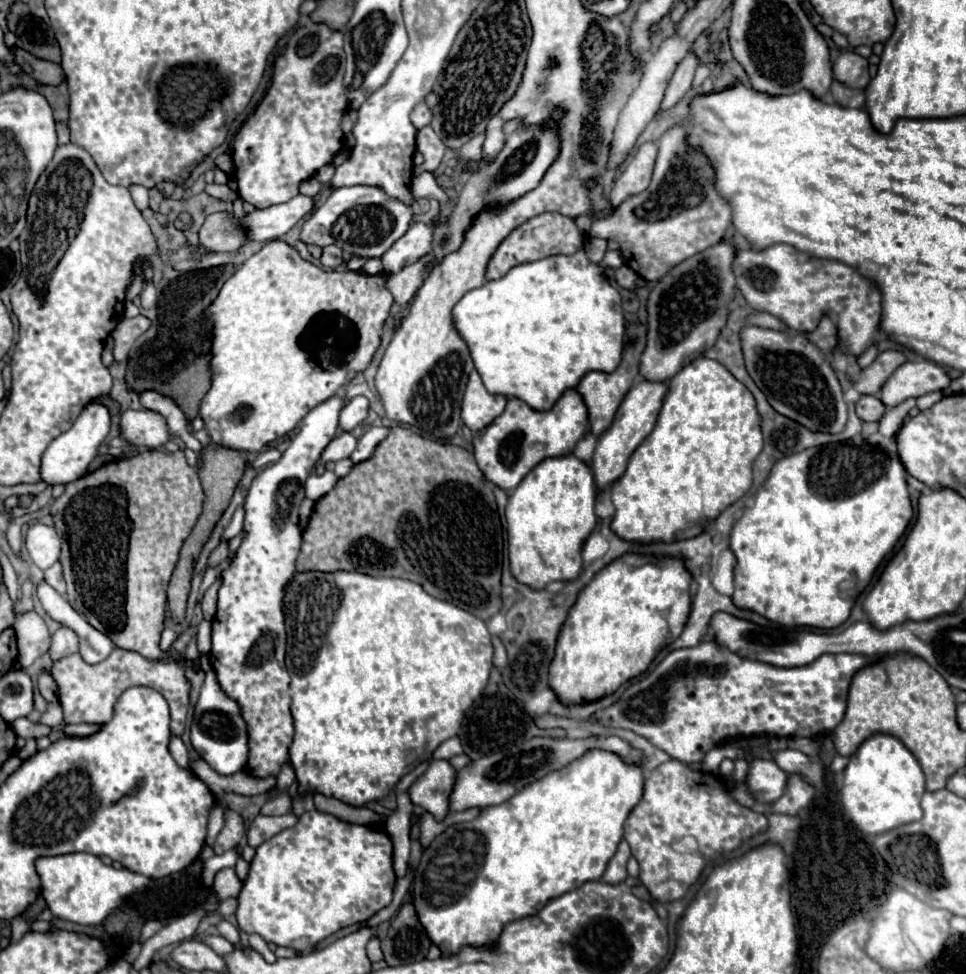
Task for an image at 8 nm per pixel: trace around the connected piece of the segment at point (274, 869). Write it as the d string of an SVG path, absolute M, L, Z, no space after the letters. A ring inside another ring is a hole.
M322 811L304 813L298 823L264 841L250 863L248 879L238 895L236 921L240 931L260 935L268 943L296 949L300 955L316 951L316 945L340 929L368 921L392 901L396 875L392 867L392 839L386 831L340 821Z

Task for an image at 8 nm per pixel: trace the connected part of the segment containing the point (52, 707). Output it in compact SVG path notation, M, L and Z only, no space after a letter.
M48 703L48 711L40 719L44 725L58 725L62 721L62 707L58 703Z

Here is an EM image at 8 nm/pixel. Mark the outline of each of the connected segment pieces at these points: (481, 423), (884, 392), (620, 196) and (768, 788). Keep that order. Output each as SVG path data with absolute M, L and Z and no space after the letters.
M472 371L462 401L462 421L466 427L478 433L504 411L506 403L508 403L506 397L488 393L478 371Z
M906 361L880 389L880 401L886 407L900 405L908 397L922 397L948 387L948 375L930 361Z
M642 143L638 147L628 167L624 167L626 171L622 171L614 181L614 187L610 193L612 207L618 207L624 199L628 199L630 195L642 193L650 185L656 155L658 155L658 147L654 143Z
M752 759L748 785L758 801L776 801L784 795L788 785L788 773L784 773L770 759Z

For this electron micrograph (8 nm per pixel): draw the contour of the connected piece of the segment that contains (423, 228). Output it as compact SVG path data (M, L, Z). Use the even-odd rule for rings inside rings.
M416 221L408 229L408 233L400 241L396 241L396 245L392 245L392 249L388 249L388 253L384 253L384 257L382 257L384 269L388 273L396 273L402 267L420 259L422 255L426 255L432 249L432 233L434 233L432 223Z

